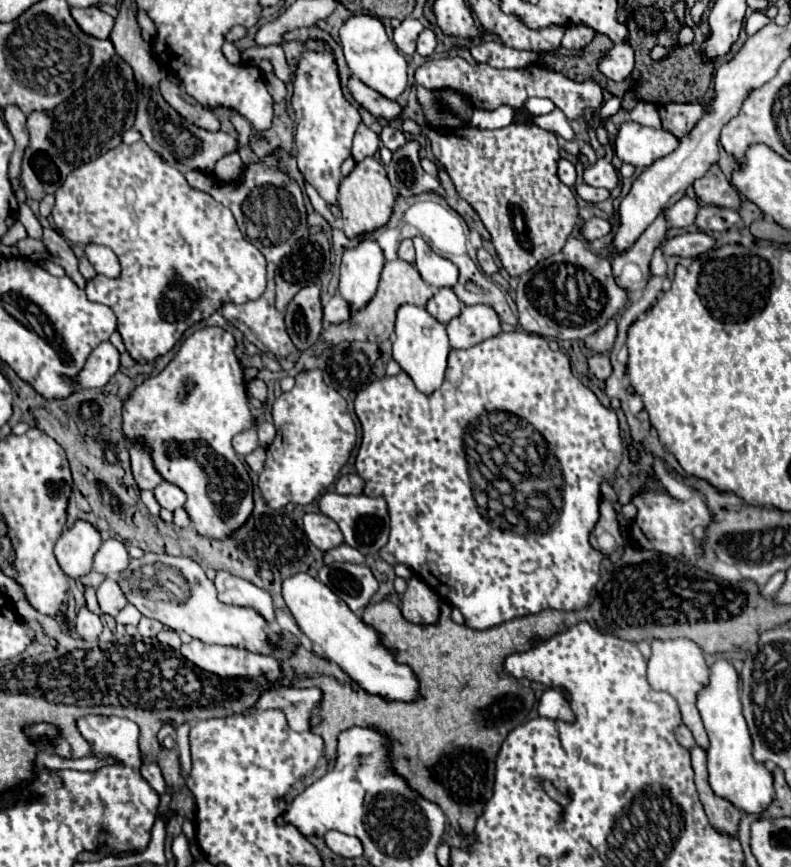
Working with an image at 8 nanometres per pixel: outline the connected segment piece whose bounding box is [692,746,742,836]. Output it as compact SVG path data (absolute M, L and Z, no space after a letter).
M700 746L692 748L692 768L696 774L696 790L698 790L700 802L704 806L704 812L708 814L708 820L712 822L712 828L720 834L736 836L742 814L728 800L722 800L712 792L712 788L708 784L706 750L702 750Z

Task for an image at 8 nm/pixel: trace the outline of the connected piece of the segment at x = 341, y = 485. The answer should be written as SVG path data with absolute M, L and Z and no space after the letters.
M346 474L336 482L336 492L338 494L352 494L352 496L360 496L364 490L364 480L356 474Z

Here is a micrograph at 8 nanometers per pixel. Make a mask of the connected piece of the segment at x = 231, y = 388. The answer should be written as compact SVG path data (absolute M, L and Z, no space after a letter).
M202 328L188 336L170 364L158 374L146 378L136 386L122 406L122 430L128 442L142 440L152 454L156 472L170 484L184 490L184 510L192 520L198 534L212 540L230 538L244 522L248 522L254 510L254 488L248 484L248 470L232 448L232 436L252 426L252 414L248 408L246 384L242 368L234 354L234 338L224 328Z

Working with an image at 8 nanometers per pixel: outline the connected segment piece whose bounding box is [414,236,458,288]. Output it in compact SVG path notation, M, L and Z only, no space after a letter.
M418 236L414 238L416 248L416 270L420 272L422 280L434 288L452 288L458 282L458 268L430 250L430 246Z

